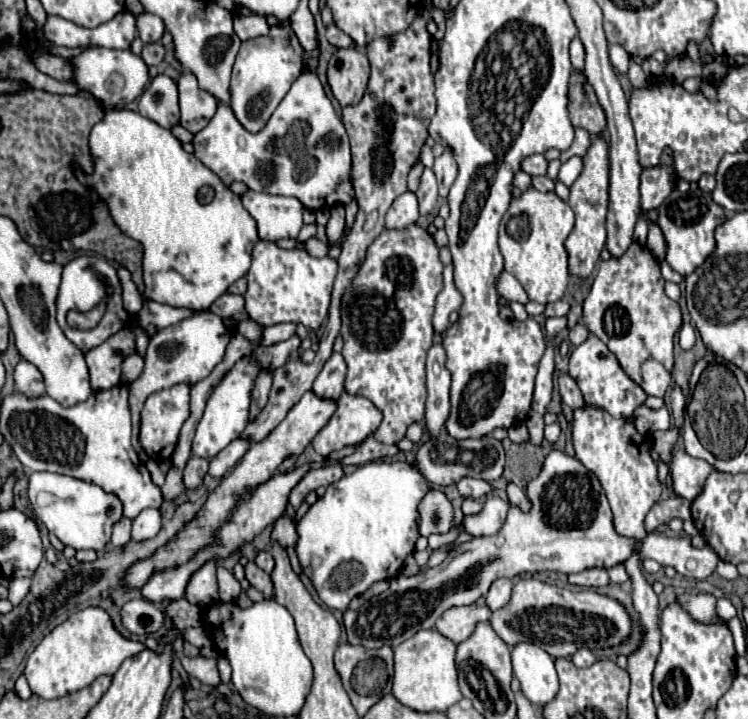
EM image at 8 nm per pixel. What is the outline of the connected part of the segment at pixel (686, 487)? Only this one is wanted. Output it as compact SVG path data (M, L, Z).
M676 451L670 461L670 473L672 473L672 485L676 495L692 501L702 493L702 487L708 479L708 475L714 471L714 467L704 461L690 457L684 451Z

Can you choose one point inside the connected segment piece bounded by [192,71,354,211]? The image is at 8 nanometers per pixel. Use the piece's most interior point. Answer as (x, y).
(315, 166)

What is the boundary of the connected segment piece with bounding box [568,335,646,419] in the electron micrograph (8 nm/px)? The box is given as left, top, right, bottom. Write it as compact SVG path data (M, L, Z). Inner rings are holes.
M590 335L582 345L578 345L570 353L568 375L578 383L586 405L604 409L616 419L620 419L620 417L630 419L634 409L640 407L646 401L644 389L624 373L624 369L620 367L618 359L614 357L614 353L610 353L608 347L594 335Z

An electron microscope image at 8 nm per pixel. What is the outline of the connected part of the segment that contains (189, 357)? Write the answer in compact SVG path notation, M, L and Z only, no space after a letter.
M198 311L194 317L180 321L176 325L170 325L162 331L158 331L146 351L146 365L142 375L130 385L130 409L132 409L132 445L140 457L140 461L146 461L148 455L140 447L138 441L138 427L140 427L140 409L148 395L152 395L158 389L166 389L178 383L194 385L210 375L210 371L222 361L226 345L230 343L230 329L224 325L224 321L210 313L210 311Z

